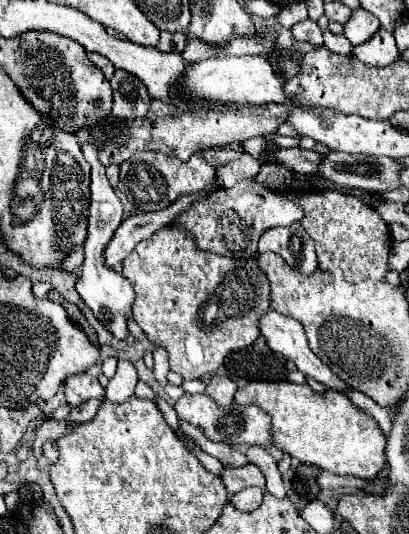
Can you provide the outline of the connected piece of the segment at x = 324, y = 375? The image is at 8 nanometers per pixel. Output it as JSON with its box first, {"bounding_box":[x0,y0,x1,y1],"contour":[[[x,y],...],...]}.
{"bounding_box":[260,311,348,393],"contour":[[[268,311],[260,319],[260,331],[266,337],[266,343],[272,351],[284,355],[286,359],[292,359],[296,367],[304,373],[314,377],[318,383],[322,383],[328,389],[344,393],[348,389],[346,383],[338,379],[308,347],[306,335],[302,331],[302,325],[286,315],[280,315],[276,311]]]}

